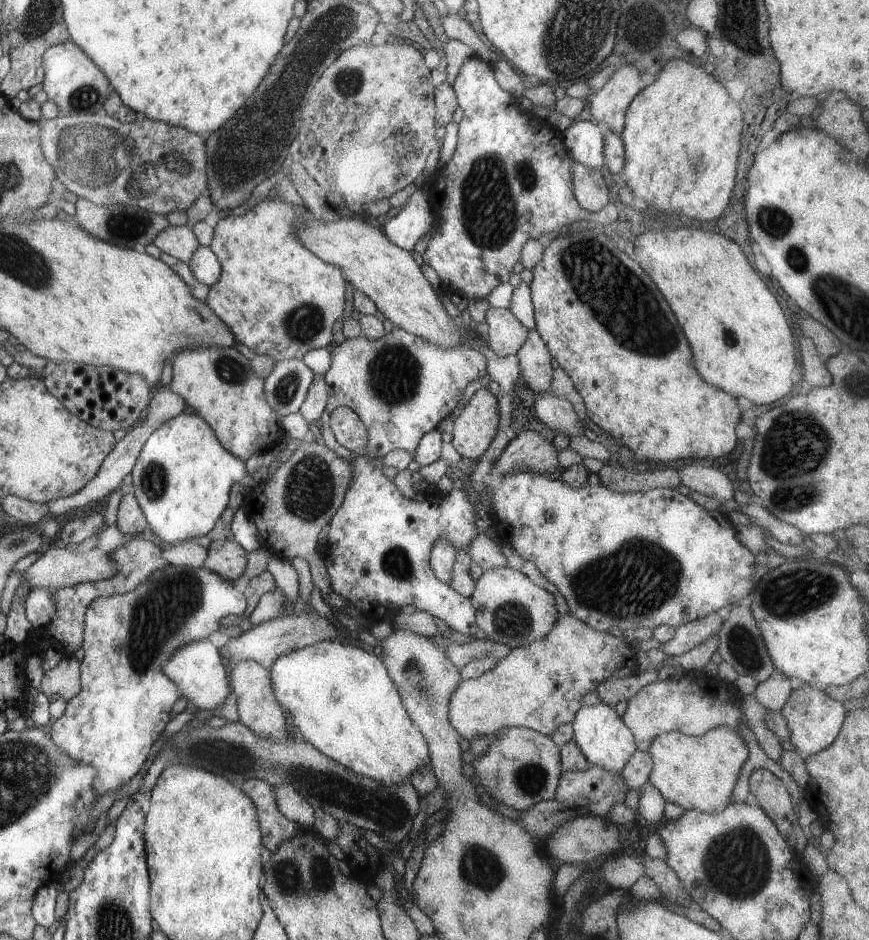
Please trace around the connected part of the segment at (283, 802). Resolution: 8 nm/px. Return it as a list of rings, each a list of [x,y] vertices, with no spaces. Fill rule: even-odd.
[[[283,783],[275,788],[275,797],[280,812],[304,827],[312,827],[314,824],[313,806],[292,785]]]

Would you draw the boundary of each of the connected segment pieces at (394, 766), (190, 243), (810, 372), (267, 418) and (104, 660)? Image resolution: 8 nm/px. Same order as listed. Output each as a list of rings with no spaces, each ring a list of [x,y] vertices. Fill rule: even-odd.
[[[318,641],[282,655],[269,668],[275,697],[290,712],[299,739],[313,744],[323,755],[382,785],[400,785],[414,773],[432,766],[429,746],[419,726],[405,710],[381,658],[342,642]]]
[[[169,224],[157,234],[152,242],[160,248],[162,253],[171,254],[187,265],[196,249],[200,246],[192,226],[189,224],[180,226]]]
[[[810,338],[799,340],[802,359],[803,380],[812,387],[827,387],[832,384],[833,376],[827,367],[827,360],[818,354],[816,345]]]
[[[199,347],[184,349],[174,356],[173,377],[169,390],[181,396],[185,404],[192,406],[210,425],[220,444],[242,462],[247,461],[254,453],[270,454],[274,445],[285,443],[280,416],[269,404],[264,394],[265,378],[259,377],[251,366],[250,359],[244,357],[235,347]]]
[[[173,564],[163,566],[160,570],[153,570],[148,575],[148,578],[145,578],[136,585],[134,590],[128,591],[127,593],[114,593],[109,597],[98,597],[88,606],[85,610],[85,627],[83,632],[82,647],[85,655],[81,660],[81,689],[74,698],[71,698],[67,702],[64,714],[60,718],[57,718],[54,724],[52,724],[49,733],[54,739],[54,742],[60,747],[60,750],[69,754],[79,763],[92,765],[95,769],[99,770],[92,783],[98,796],[102,796],[112,789],[120,788],[122,784],[127,783],[132,777],[138,774],[146,758],[148,758],[148,754],[150,754],[152,744],[158,740],[166,724],[172,720],[170,711],[172,710],[172,706],[174,706],[174,702],[176,702],[182,694],[178,685],[172,682],[172,679],[168,678],[167,674],[164,674],[163,668],[166,661],[169,661],[170,657],[174,655],[180,647],[190,644],[192,641],[208,639],[208,636],[216,632],[216,630],[222,630],[220,618],[226,618],[228,614],[240,615],[245,612],[246,607],[247,598],[244,596],[244,593],[239,593],[236,589],[225,585],[224,579],[218,573],[208,572],[205,567],[192,568],[186,565]]]

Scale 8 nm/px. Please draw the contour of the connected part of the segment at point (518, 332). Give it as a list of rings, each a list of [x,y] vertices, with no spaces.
[[[490,307],[485,322],[489,326],[487,344],[502,358],[517,354],[530,332],[510,309]]]

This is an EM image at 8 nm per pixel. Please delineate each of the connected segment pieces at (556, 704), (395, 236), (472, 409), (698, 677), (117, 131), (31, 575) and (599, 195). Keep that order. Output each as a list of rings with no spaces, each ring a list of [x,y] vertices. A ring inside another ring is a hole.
[[[572,614],[559,615],[552,630],[541,639],[512,649],[506,658],[500,659],[494,668],[477,679],[462,679],[451,694],[449,721],[458,734],[468,740],[478,736],[493,739],[508,727],[526,727],[546,736],[552,735],[560,724],[573,722],[575,714],[584,706],[582,698],[586,692],[596,690],[603,680],[620,679],[639,672],[636,654],[636,649],[623,636],[615,637],[590,628]]]
[[[418,189],[409,196],[404,208],[381,227],[392,244],[411,251],[434,222],[433,206],[427,194]]]
[[[480,387],[457,418],[453,418],[449,430],[453,434],[452,444],[460,456],[479,458],[482,456],[499,427],[498,400],[487,388]]]
[[[691,672],[675,676],[669,681],[654,681],[647,684],[640,692],[627,700],[627,711],[622,716],[622,721],[632,731],[638,751],[648,751],[652,741],[662,733],[680,731],[693,737],[701,737],[709,730],[727,726],[730,730],[740,734],[741,725],[747,724],[747,716],[741,708],[741,695],[738,688],[725,682],[721,678],[712,677],[706,672]]]
[[[101,111],[91,115],[59,115],[53,119],[40,119],[41,126],[41,147],[46,160],[55,168],[55,173],[59,180],[67,186],[67,189],[77,194],[79,198],[88,199],[91,203],[97,205],[132,205],[140,207],[148,212],[167,216],[172,211],[186,211],[202,194],[202,190],[207,188],[207,150],[205,148],[206,137],[198,133],[189,131],[182,127],[175,127],[162,121],[154,119],[133,120],[129,123],[123,123],[118,119],[108,116],[106,112]]]
[[[52,548],[31,564],[24,574],[30,590],[46,589],[48,591],[57,591],[66,587],[72,588],[82,583],[93,583],[102,579],[112,578],[112,576],[117,574],[117,564],[114,564],[108,553],[96,548],[79,553],[68,548]]]
[[[582,163],[571,166],[574,196],[580,206],[591,213],[602,210],[610,200],[610,190],[602,174],[602,168],[593,169]]]

